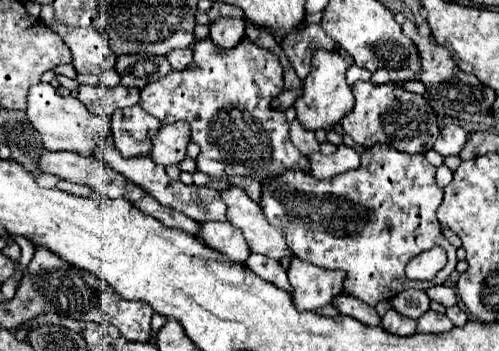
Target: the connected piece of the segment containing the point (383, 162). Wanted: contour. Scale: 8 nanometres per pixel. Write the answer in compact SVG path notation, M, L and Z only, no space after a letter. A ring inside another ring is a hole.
M379 144L361 154L361 166L357 170L345 172L343 176L335 176L335 180L315 180L311 174L303 172L279 174L277 180L269 182L269 192L267 188L263 190L261 208L267 220L271 220L271 224L283 228L287 246L297 258L325 270L343 270L347 274L347 292L375 306L381 300L391 300L393 296L403 292L403 288L429 290L433 286L445 284L449 274L455 270L455 248L441 234L441 224L435 216L435 210L439 208L441 200L443 188L437 186L435 166L431 166L425 156L397 152L389 144ZM433 246L441 246L447 252L445 268L439 270L433 280L409 280L405 276L407 262Z

